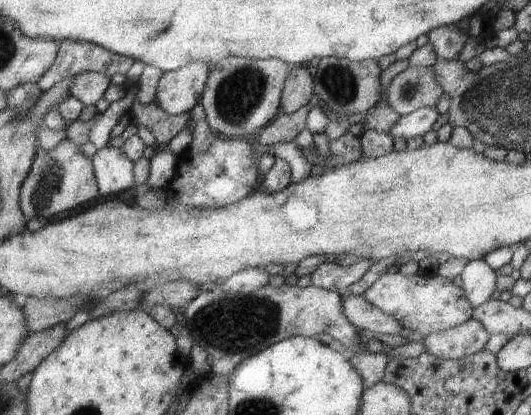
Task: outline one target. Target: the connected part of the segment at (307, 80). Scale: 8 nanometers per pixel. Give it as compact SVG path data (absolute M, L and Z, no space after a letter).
M295 64L290 68L282 91L281 112L290 114L306 106L313 97L313 93L315 93L313 74L307 65Z

